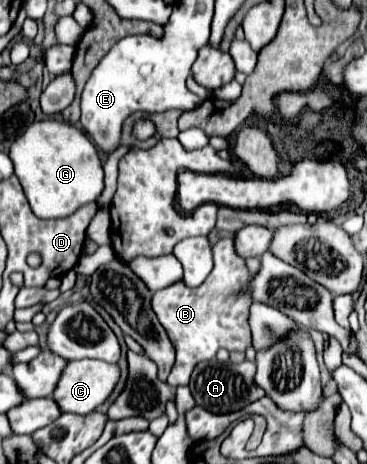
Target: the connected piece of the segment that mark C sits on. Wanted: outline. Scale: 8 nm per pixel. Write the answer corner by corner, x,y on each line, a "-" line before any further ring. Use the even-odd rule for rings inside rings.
100,360
70,362
66,366
62,380
56,386
52,398
58,402
60,410
64,410
64,412
90,414
110,398
110,394
116,390
118,380
120,380
120,366
118,364
108,364
108,362
100,362

